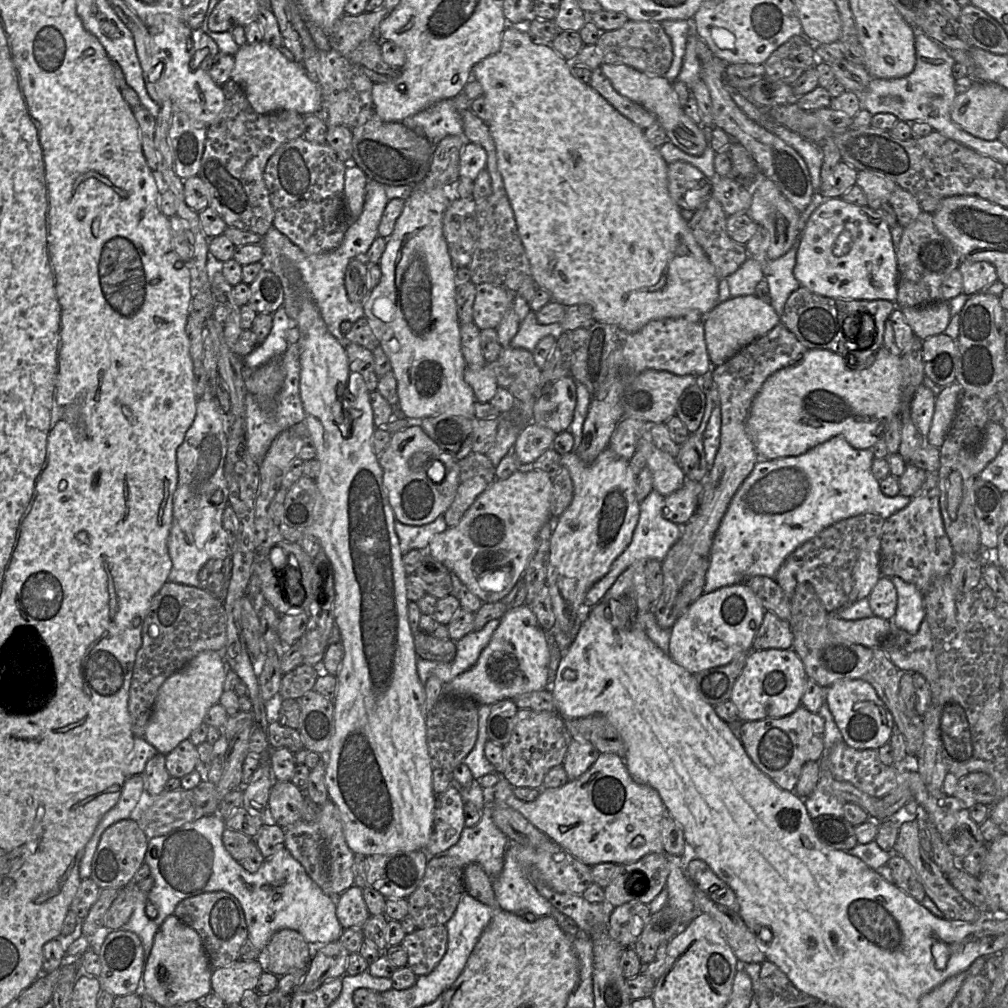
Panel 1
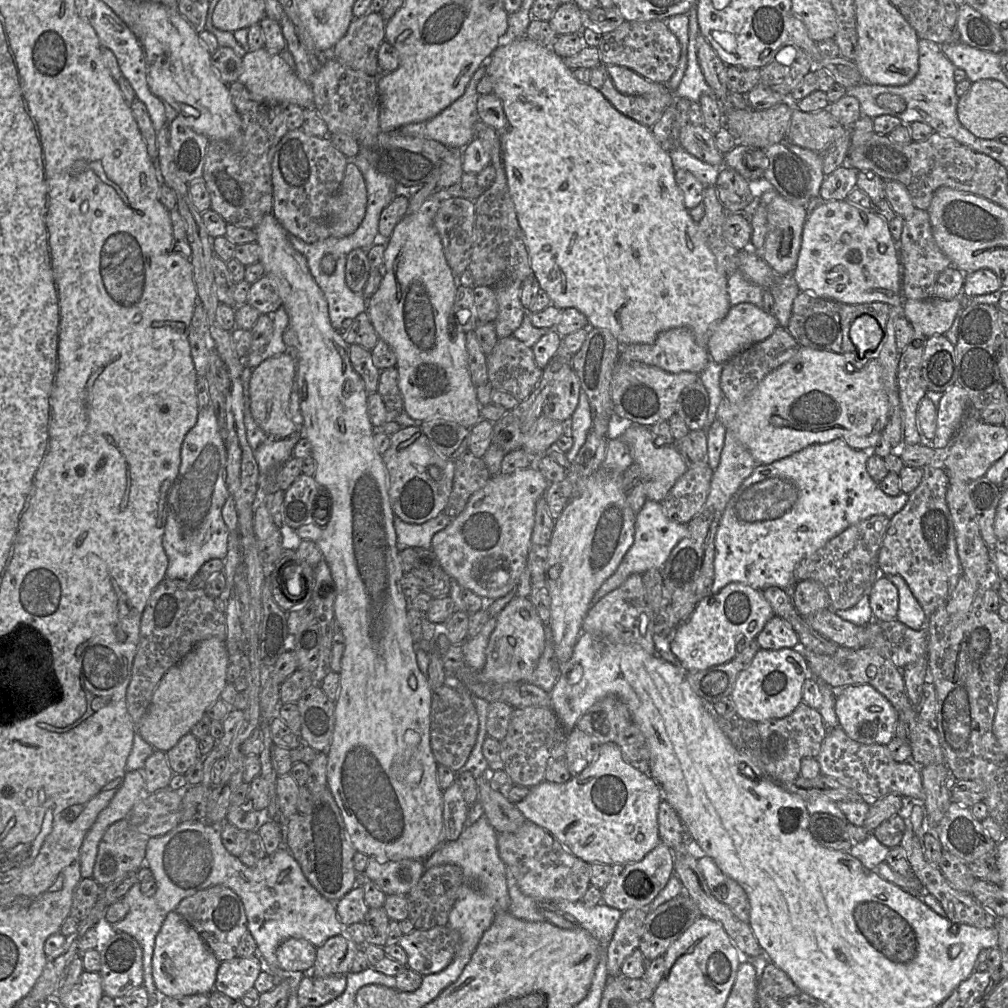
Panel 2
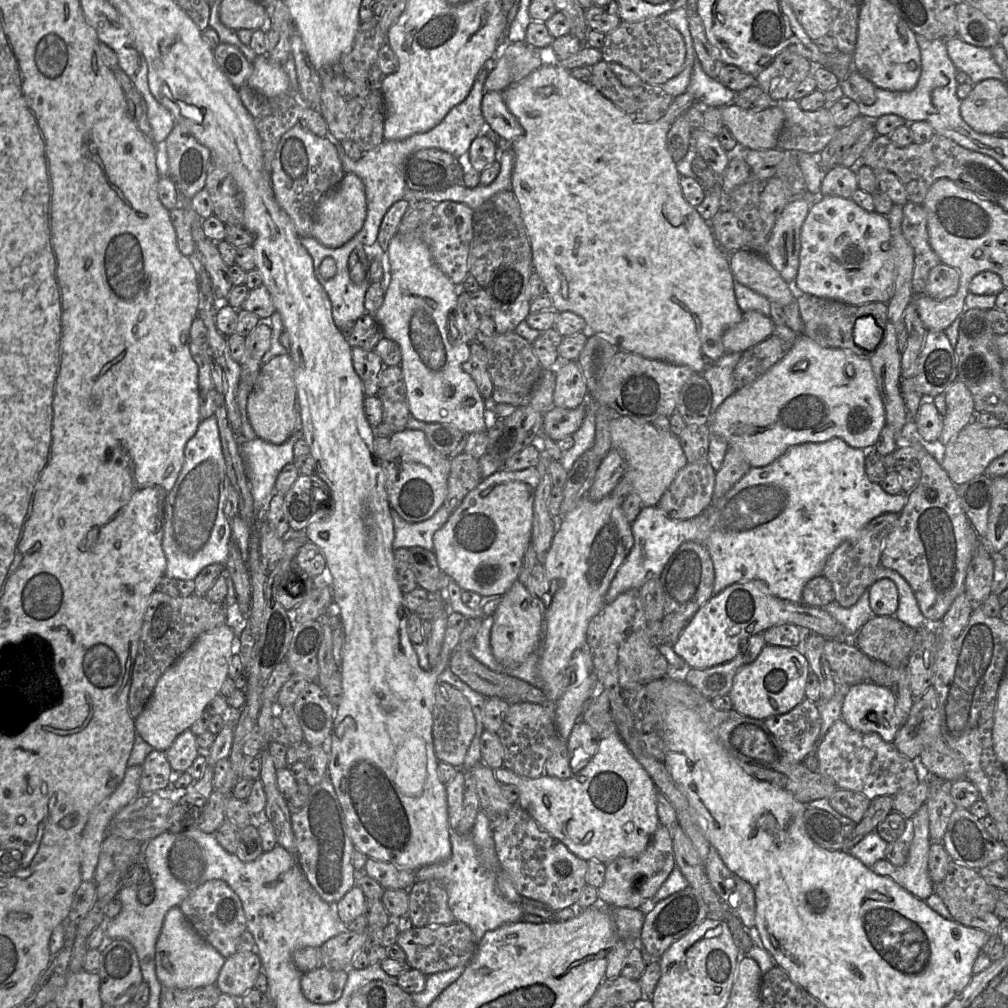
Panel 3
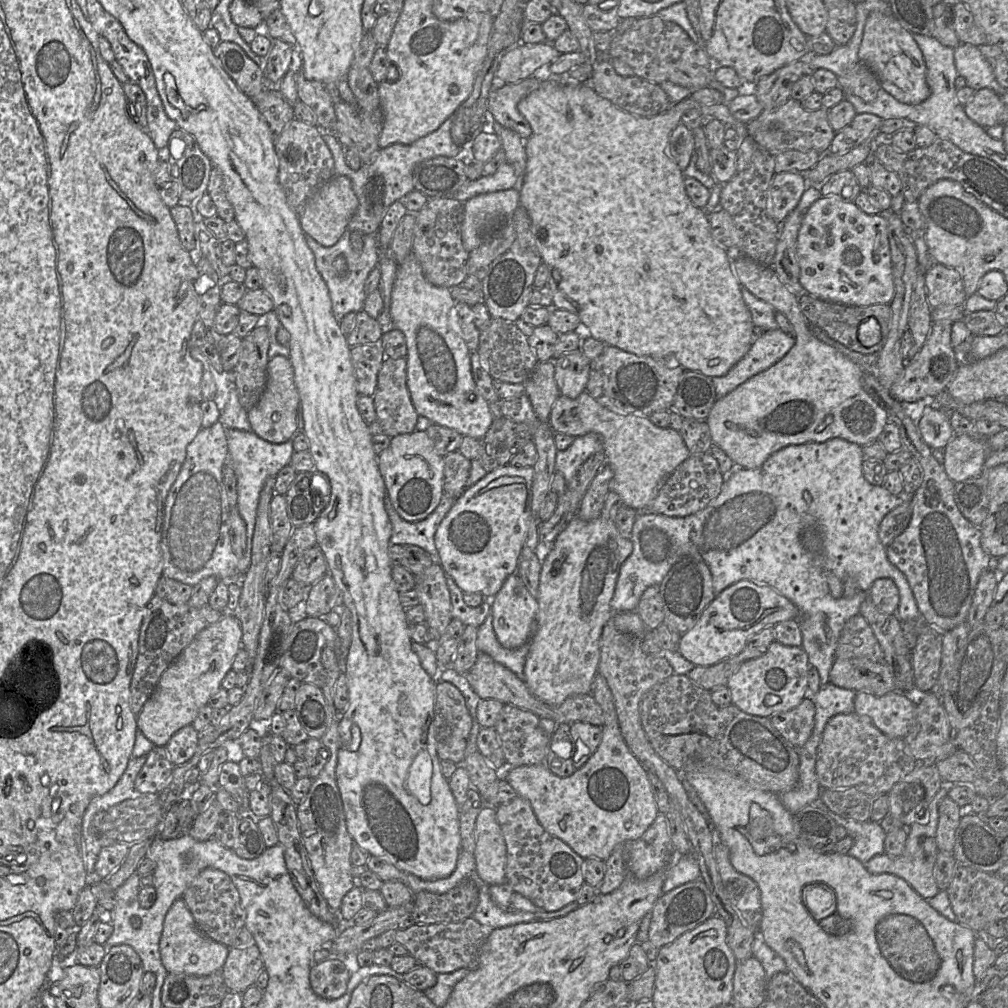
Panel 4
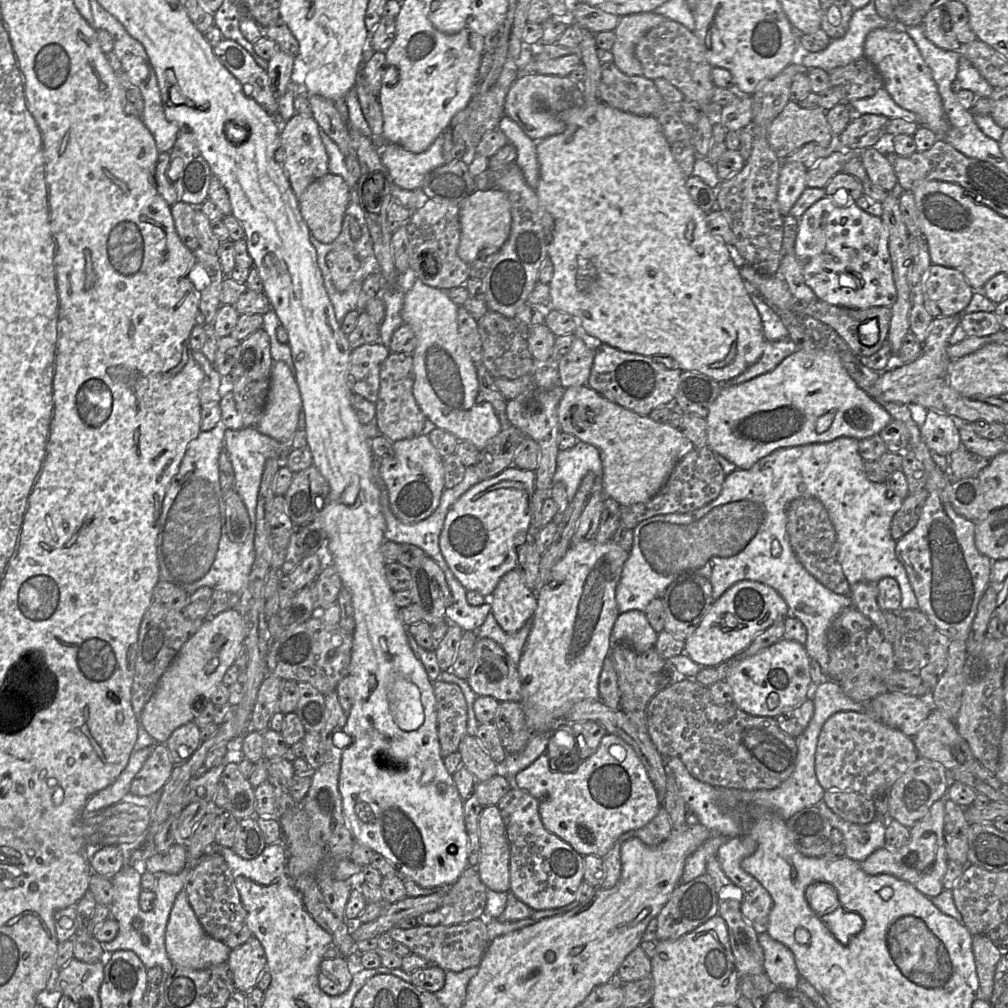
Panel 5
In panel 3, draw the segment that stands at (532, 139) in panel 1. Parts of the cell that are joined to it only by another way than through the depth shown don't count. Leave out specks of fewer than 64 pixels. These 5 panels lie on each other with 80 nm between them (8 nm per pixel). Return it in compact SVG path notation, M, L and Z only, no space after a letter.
M557 63L543 64L527 77L513 83L502 91L510 112L519 120L525 132L510 142L515 154L511 189L520 208L532 250L532 264L544 282L545 290L556 312L571 311L586 322L586 330L599 334L617 345L620 350L660 360L677 366L687 366L702 374L724 354L722 343L724 332L740 322L743 312L739 308L734 292L734 276L730 268L729 254L717 244L710 223L704 220L697 209L685 199L681 186L681 175L667 148L666 137L671 124L663 117L655 122L641 122L618 108L589 82L583 82Z

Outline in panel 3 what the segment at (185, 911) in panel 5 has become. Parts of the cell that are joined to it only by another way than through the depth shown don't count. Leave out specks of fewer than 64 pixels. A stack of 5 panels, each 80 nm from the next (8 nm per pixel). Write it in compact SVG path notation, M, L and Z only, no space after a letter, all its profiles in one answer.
M179 906L166 914L156 943L156 975L163 987L191 989L216 984L226 958L190 925Z

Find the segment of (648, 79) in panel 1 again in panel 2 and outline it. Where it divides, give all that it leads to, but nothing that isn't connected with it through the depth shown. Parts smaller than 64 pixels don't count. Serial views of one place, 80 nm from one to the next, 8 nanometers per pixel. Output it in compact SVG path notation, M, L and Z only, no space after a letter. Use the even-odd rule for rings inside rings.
M607 64L606 70L622 94L644 95L666 91L665 84L652 82L625 66ZM686 124L680 133L680 147L703 162L723 166L724 154L716 147L714 134L703 125Z

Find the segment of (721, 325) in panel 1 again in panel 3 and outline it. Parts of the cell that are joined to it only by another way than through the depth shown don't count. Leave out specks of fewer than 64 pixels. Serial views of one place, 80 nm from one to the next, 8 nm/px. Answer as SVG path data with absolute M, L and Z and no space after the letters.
M758 311L743 313L740 322L727 329L722 336L725 353L743 353L773 334L775 324Z

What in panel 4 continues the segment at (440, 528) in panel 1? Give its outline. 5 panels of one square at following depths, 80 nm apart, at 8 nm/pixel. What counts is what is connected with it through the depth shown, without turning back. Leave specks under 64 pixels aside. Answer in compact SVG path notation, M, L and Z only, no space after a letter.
M444 493L432 514L423 520L408 522L398 515L386 494L384 504L392 525L390 544L418 546L430 555L433 564L441 566L441 559L435 546L434 537L455 501L456 499Z

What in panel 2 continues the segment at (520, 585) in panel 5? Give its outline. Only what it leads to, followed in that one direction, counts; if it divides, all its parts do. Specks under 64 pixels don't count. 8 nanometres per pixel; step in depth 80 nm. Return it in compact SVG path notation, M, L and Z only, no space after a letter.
M516 595L496 616L496 626L486 648L486 662L481 672L491 682L527 682L544 651L545 634L543 623L528 597Z

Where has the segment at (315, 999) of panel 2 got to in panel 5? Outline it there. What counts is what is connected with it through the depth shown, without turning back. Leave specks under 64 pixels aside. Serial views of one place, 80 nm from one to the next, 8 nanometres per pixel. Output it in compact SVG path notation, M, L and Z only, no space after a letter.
M343 957L323 959L318 975L319 987L330 996L341 995L350 987L355 969L356 964L350 971L348 962Z

